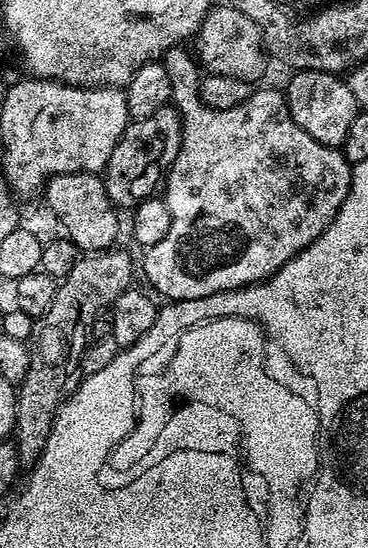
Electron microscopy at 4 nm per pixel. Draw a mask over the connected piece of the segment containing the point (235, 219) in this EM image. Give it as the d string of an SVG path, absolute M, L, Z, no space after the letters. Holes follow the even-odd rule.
M262 89L259 91L251 92L250 98L244 103L240 103L236 107L231 109L209 109L206 106L201 109L198 116L195 118L187 118L187 122L182 124L182 146L179 149L179 153L176 155L174 162L169 166L168 172L164 177L164 186L166 185L166 193L164 192L164 200L168 203L168 211L172 211L172 227L168 227L168 235L164 235L164 239L160 239L160 243L149 246L145 250L146 258L143 259L142 265L146 268L146 277L150 280L149 288L153 290L159 298L169 299L171 302L176 301L191 301L192 299L200 299L201 297L207 297L213 293L229 293L231 291L237 291L245 289L247 285L257 285L265 282L266 278L271 277L276 271L280 271L280 267L284 267L284 263L288 263L292 258L300 251L304 251L313 241L319 237L323 231L332 223L332 219L336 219L336 215L340 211L340 207L344 203L344 199L350 193L350 174L352 172L352 166L346 157L342 154L341 148L331 147L329 145L321 145L316 139L312 139L312 135L308 135L308 131L304 131L295 121L292 119L290 109L286 106L285 96L281 92L278 93L274 89ZM318 173L322 173L322 185L318 185L318 181L314 181L314 185L310 185L310 189L290 189L290 185L294 185L294 181L298 181L298 185L302 185L302 177L318 177ZM222 185L278 185L278 189L222 189Z

